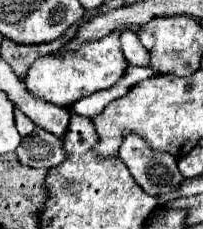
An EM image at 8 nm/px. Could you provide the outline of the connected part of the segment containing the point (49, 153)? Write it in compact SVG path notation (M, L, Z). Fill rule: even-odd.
M35 128L29 136L23 138L21 146L17 148L19 162L31 168L53 168L65 160L63 140L53 136L47 130Z

